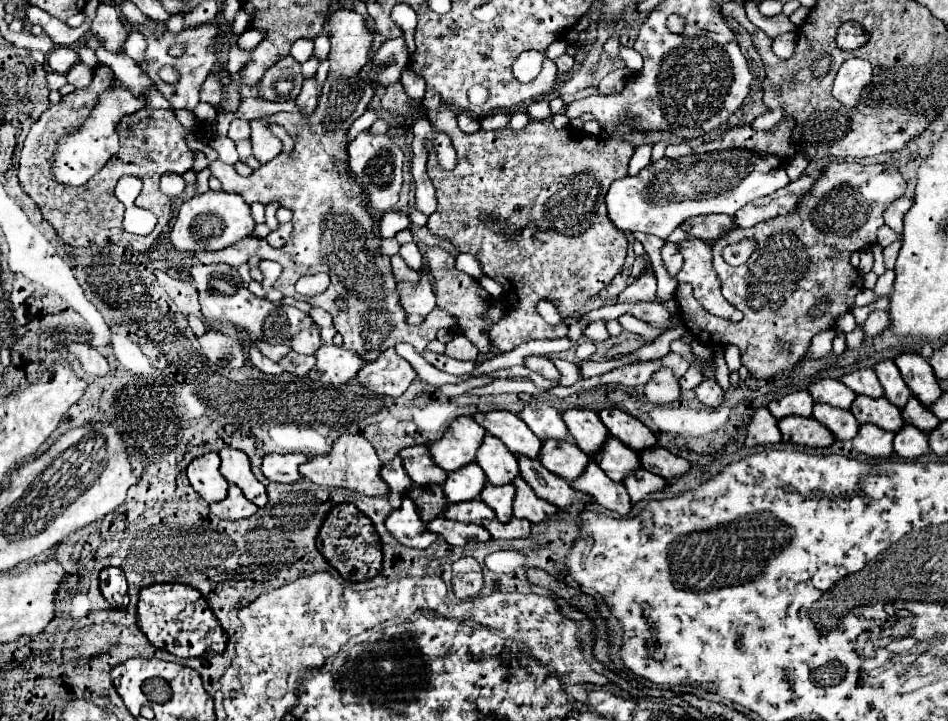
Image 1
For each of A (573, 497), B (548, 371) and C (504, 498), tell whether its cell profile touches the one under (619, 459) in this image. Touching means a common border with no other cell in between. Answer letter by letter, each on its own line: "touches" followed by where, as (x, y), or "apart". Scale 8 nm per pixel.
A: apart
B: apart
C: apart

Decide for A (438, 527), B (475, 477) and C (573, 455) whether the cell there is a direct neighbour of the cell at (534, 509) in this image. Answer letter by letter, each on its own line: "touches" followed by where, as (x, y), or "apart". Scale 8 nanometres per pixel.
A: apart
B: apart
C: apart

